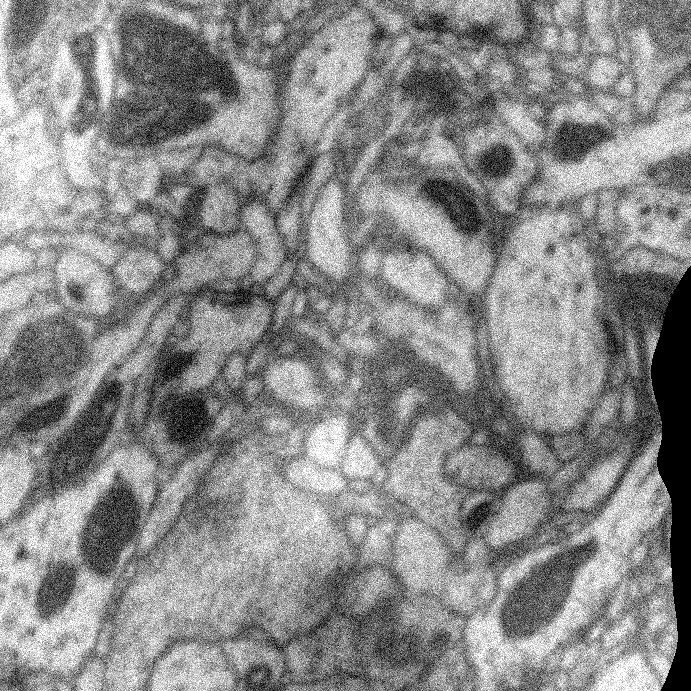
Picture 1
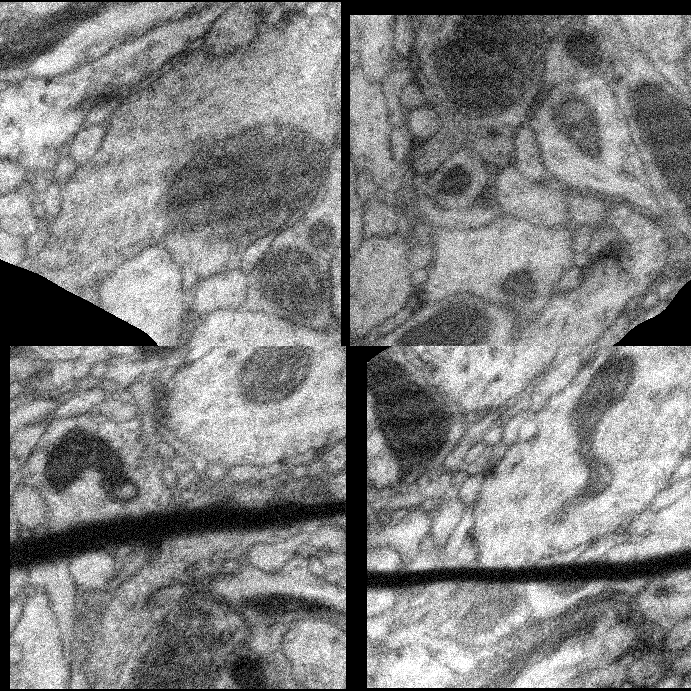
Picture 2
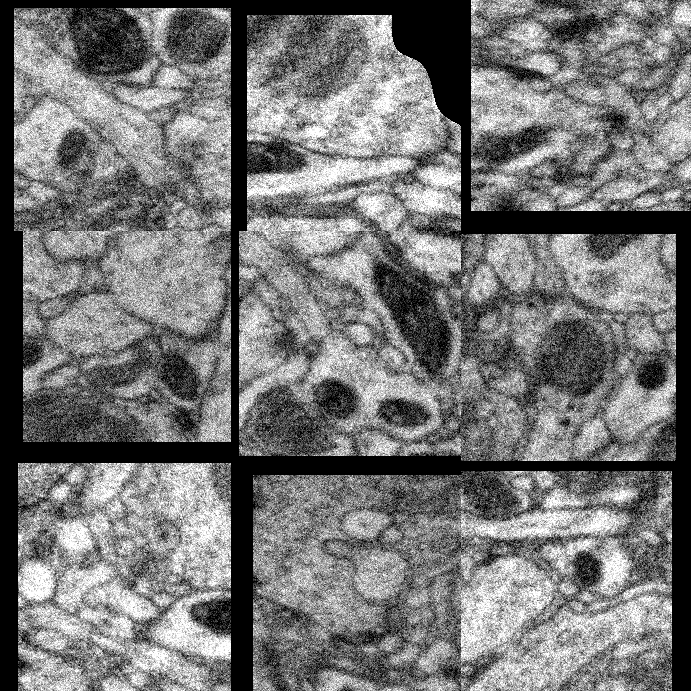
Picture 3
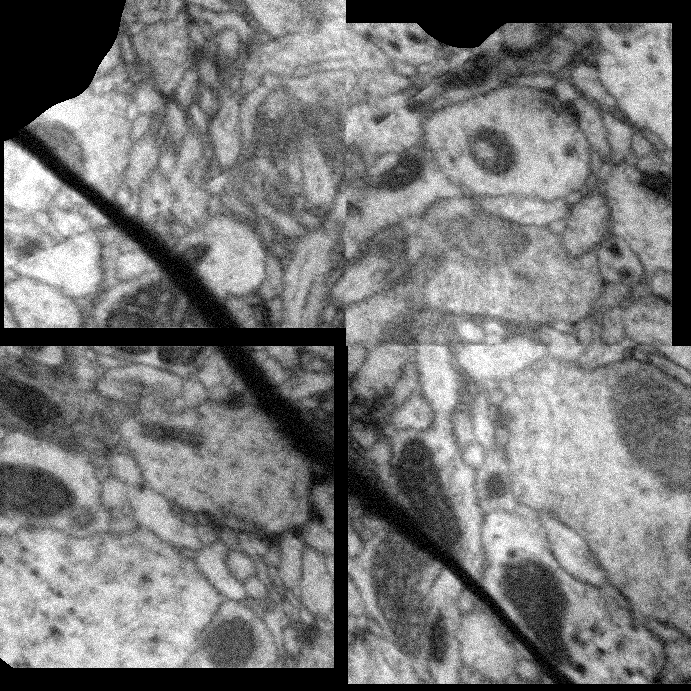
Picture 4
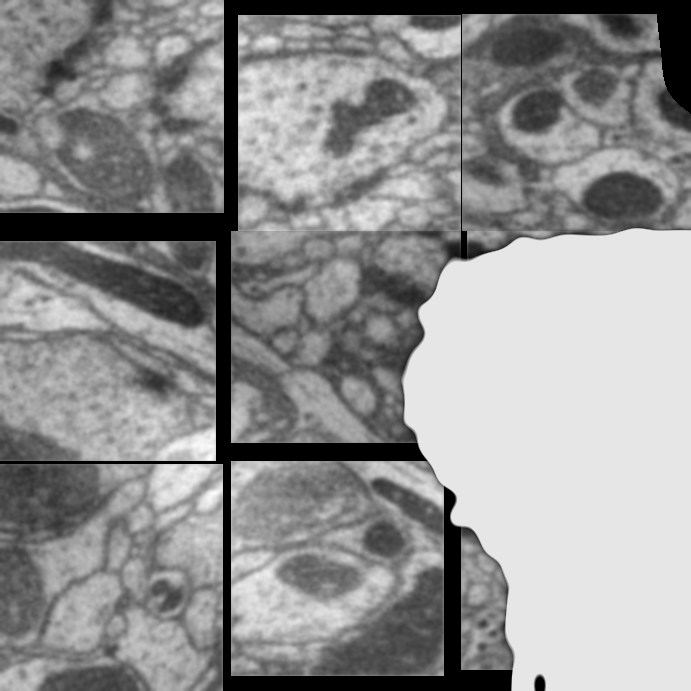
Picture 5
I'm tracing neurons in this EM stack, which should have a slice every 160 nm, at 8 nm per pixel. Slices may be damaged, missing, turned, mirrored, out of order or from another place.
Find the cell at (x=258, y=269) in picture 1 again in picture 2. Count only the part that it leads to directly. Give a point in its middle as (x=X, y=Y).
(x=45, y=671)

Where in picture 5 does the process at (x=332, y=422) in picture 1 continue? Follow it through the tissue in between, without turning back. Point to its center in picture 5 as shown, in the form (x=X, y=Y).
(x=11, y=583)

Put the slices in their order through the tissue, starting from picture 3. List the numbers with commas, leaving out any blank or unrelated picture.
3, 2, 5, 4, 1

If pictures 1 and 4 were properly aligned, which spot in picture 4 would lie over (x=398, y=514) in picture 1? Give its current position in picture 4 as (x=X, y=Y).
(x=607, y=336)

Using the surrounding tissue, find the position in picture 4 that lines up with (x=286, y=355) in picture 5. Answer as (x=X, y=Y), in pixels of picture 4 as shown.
(x=410, y=353)

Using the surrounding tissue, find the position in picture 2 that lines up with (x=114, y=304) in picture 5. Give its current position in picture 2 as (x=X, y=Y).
(x=549, y=674)

